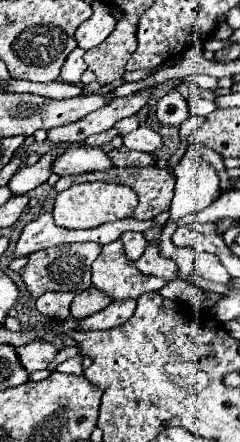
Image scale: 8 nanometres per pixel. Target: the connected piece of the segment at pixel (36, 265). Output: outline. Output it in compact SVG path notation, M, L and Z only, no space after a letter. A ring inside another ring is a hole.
M95 242L63 244L63 246L39 250L29 254L29 262L21 270L21 278L33 300L37 300L45 292L83 292L91 288L91 264L99 254L101 254L101 246Z

